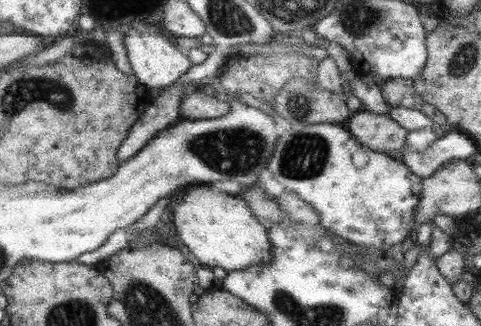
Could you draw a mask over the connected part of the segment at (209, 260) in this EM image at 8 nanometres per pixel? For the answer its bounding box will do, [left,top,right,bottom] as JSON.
[165,186,271,272]

